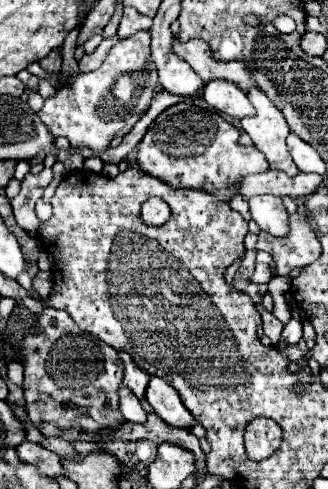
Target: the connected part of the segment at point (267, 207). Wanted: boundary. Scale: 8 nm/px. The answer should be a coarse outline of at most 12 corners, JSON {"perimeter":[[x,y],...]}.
{"perimeter":[[252,196],[252,220],[286,236],[288,212],[278,196]]}

